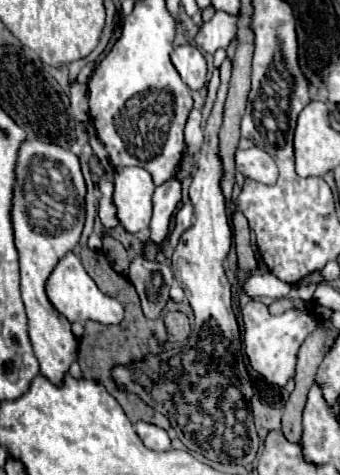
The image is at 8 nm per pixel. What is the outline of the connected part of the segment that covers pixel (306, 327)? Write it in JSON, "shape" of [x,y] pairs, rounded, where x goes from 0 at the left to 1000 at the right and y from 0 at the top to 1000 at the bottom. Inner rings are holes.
{"shape":[[[732,634],[715,655],[715,680],[721,680],[721,701],[715,701],[715,726],[721,726],[721,752],[732,756],[732,768],[774,789],[791,806],[838,815],[838,806],[868,789],[868,752],[874,735],[885,722],[926,697],[938,684],[938,667],[926,659],[897,659],[879,651],[850,651],[826,663],[797,663],[785,655],[785,642],[768,634]]]}

